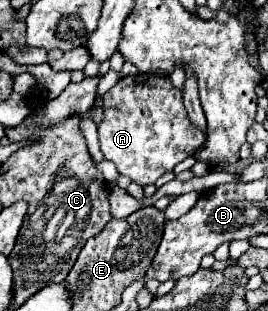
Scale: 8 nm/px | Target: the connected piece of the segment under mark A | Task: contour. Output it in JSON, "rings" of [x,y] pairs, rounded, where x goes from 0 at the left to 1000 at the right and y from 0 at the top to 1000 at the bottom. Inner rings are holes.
{"rings":[[[507,238],[448,251],[381,315],[388,379],[366,399],[373,489],[433,527],[433,547],[522,598],[575,592],[612,553],[649,547],[664,521],[724,502],[769,450],[761,424],[709,405],[679,296],[642,277],[627,244]]]}

